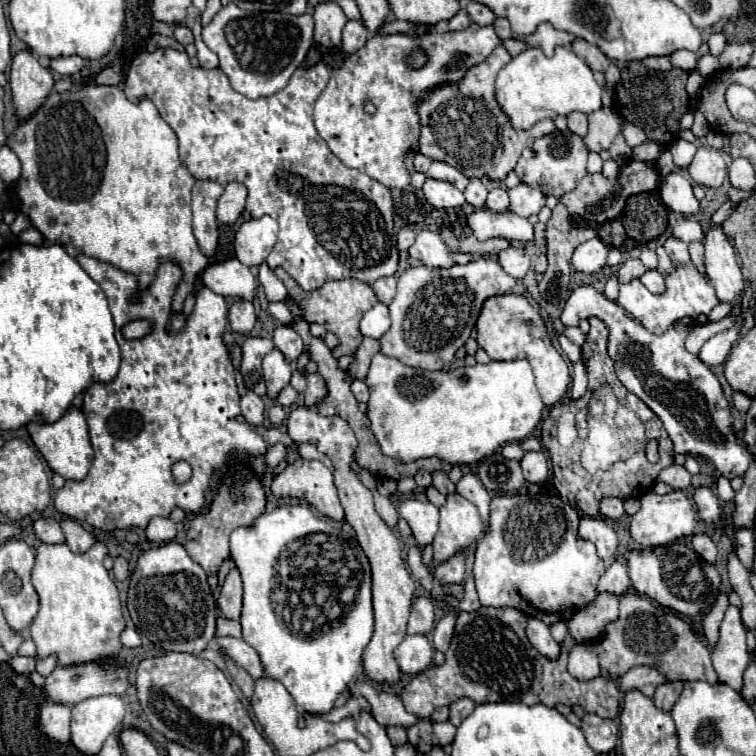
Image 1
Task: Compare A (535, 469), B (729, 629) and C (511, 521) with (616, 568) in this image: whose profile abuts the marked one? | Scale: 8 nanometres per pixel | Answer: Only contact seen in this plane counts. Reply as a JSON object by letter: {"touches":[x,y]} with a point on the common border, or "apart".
{"A":"apart","B":"apart","C":{"touches":[600,578]}}

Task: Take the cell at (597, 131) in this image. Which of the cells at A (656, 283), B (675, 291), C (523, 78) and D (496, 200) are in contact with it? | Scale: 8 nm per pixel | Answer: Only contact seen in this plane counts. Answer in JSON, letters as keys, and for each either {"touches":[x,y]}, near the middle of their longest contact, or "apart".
{"A":"apart","B":"apart","C":{"touches":[595,111]},"D":"apart"}

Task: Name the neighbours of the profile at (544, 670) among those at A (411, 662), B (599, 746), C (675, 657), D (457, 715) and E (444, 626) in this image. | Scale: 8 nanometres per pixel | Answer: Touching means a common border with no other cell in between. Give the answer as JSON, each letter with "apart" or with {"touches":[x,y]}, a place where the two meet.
{"A":{"touches":[424,670]},"B":{"touches":[599,716]},"C":{"touches":[609,675]},"D":{"touches":[462,698]},"E":{"touches":[453,633]}}

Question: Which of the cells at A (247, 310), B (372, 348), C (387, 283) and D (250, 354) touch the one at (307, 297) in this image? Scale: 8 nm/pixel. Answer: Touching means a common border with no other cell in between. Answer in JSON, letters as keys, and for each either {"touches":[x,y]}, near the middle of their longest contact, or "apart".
{"A":"apart","B":{"touches":[358,346]},"C":{"touches":[374,293]},"D":"apart"}

